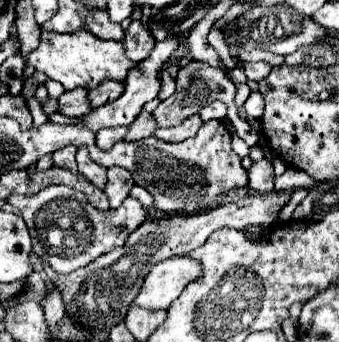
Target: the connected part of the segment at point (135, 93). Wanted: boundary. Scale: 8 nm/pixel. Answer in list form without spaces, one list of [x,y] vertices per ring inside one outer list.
[[[169,37],[169,39],[161,41],[161,43],[155,43],[155,49],[153,49],[151,57],[147,57],[147,61],[141,61],[141,63],[137,65],[137,69],[131,69],[131,73],[129,73],[129,77],[127,77],[127,81],[125,81],[125,91],[121,93],[121,97],[115,99],[115,101],[109,101],[109,103],[103,105],[103,107],[93,109],[93,111],[87,113],[85,117],[81,117],[81,123],[77,123],[77,125],[83,125],[83,127],[87,127],[87,129],[93,131],[93,133],[97,133],[97,131],[103,129],[103,127],[119,127],[119,125],[129,127],[129,125],[135,121],[135,117],[141,113],[143,105],[145,105],[147,101],[151,101],[151,99],[157,97],[157,93],[159,93],[157,73],[159,73],[161,67],[171,59],[171,55],[173,55],[175,49],[177,49],[177,39],[175,39],[175,37]]]

